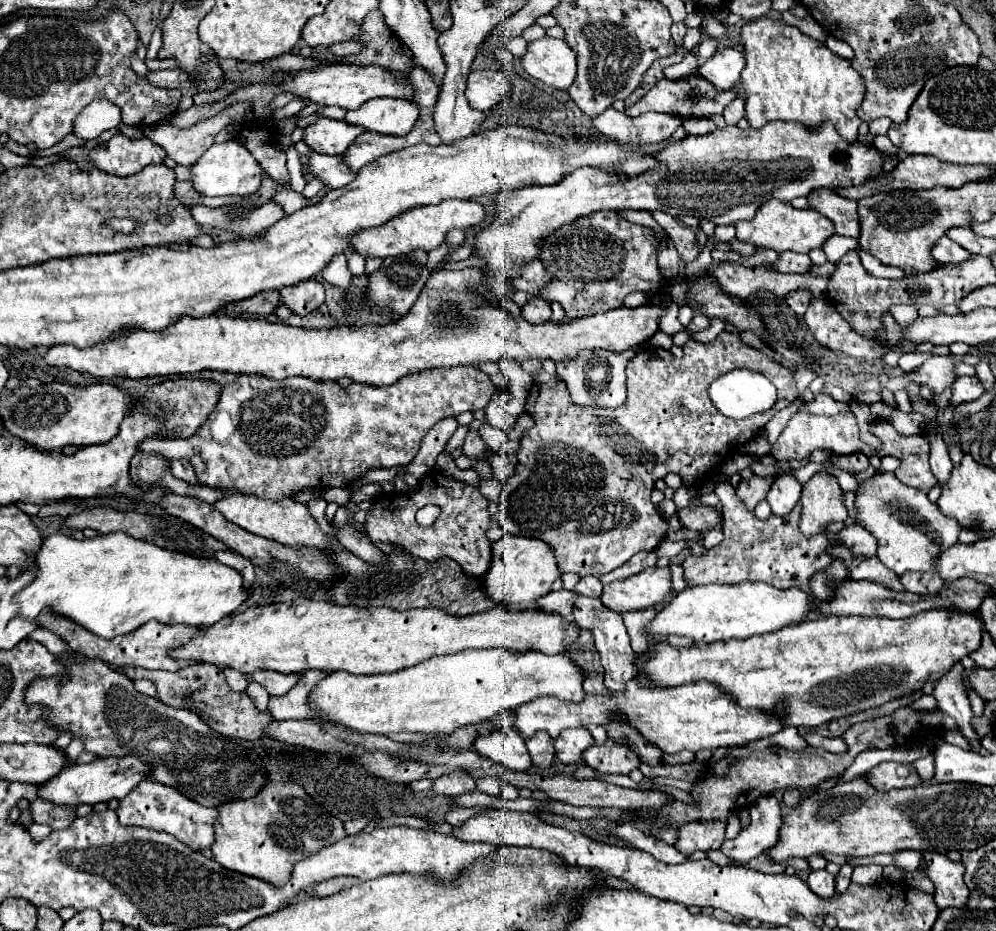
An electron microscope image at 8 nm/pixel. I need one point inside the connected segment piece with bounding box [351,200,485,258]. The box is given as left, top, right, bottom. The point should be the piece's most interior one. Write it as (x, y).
(425, 227)

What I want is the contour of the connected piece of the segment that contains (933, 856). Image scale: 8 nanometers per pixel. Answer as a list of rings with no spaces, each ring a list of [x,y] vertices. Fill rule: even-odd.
[[[921,852],[925,862],[925,876],[933,882],[935,904],[939,910],[965,908],[967,886],[963,884],[963,864],[951,862],[937,852]]]

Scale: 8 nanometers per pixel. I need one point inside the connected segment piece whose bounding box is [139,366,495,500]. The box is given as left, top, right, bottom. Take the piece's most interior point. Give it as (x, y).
(267, 438)

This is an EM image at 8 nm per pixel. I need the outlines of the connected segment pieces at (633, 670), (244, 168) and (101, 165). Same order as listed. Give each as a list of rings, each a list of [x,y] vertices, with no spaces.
[[[577,596],[575,608],[573,608],[573,620],[581,628],[587,628],[595,638],[595,646],[601,654],[601,664],[605,668],[605,686],[607,686],[607,690],[609,692],[625,692],[625,682],[633,680],[639,670],[635,666],[635,652],[629,644],[629,634],[625,630],[621,614],[611,612],[607,606],[601,604],[599,598]]]
[[[237,140],[213,144],[191,168],[193,188],[205,196],[251,196],[263,180],[263,170],[253,154]]]
[[[115,134],[105,144],[105,148],[93,148],[91,152],[85,150],[85,148],[71,148],[65,154],[67,154],[67,158],[75,160],[79,164],[79,168],[97,166],[99,170],[103,170],[107,174],[115,174],[115,176],[131,176],[131,174],[137,174],[145,166],[149,166],[149,164],[161,164],[167,158],[167,152],[161,146],[157,146],[155,142],[147,140],[145,136],[143,138],[137,138],[137,140],[131,140],[125,134]]]

